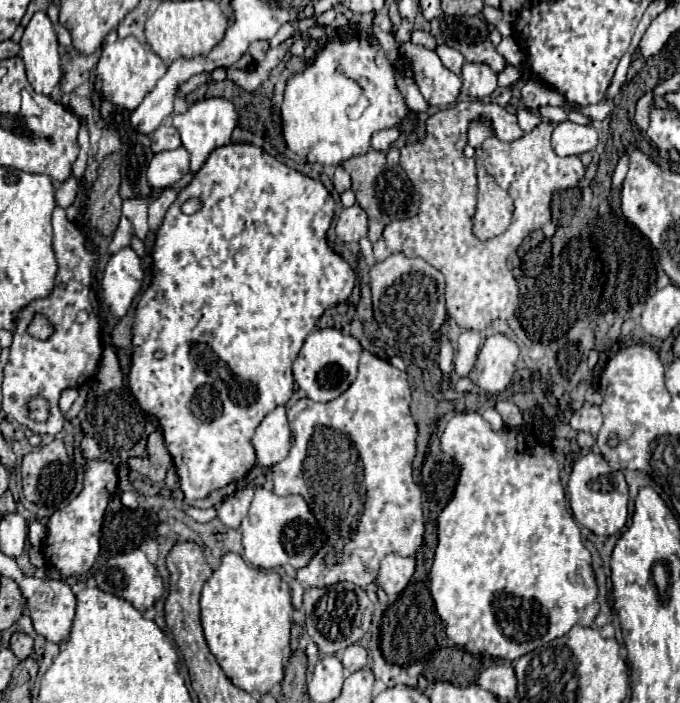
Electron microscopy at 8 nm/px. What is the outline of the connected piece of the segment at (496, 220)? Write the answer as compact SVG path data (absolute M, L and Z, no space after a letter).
M476 148L476 168L478 168L478 206L474 216L474 234L480 240L494 238L502 234L512 220L512 198L510 194L488 176L482 166L482 150Z

